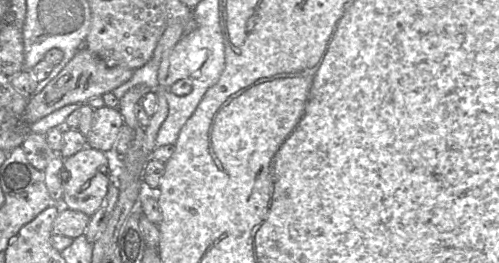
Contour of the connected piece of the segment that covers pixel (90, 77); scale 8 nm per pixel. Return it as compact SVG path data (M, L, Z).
M84 45L78 49L59 75L40 93L29 98L25 119L33 124L49 114L71 104L86 104L95 97L102 97L130 80L134 70L122 66L108 66L105 61L89 51Z

